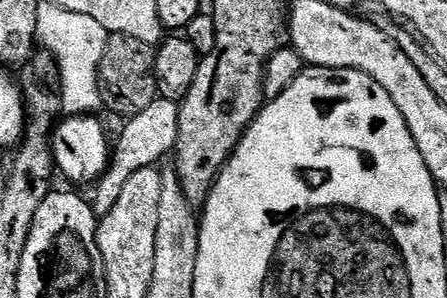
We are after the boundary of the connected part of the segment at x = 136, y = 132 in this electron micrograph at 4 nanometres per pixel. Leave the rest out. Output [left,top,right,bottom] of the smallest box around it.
[91,96,179,219]

